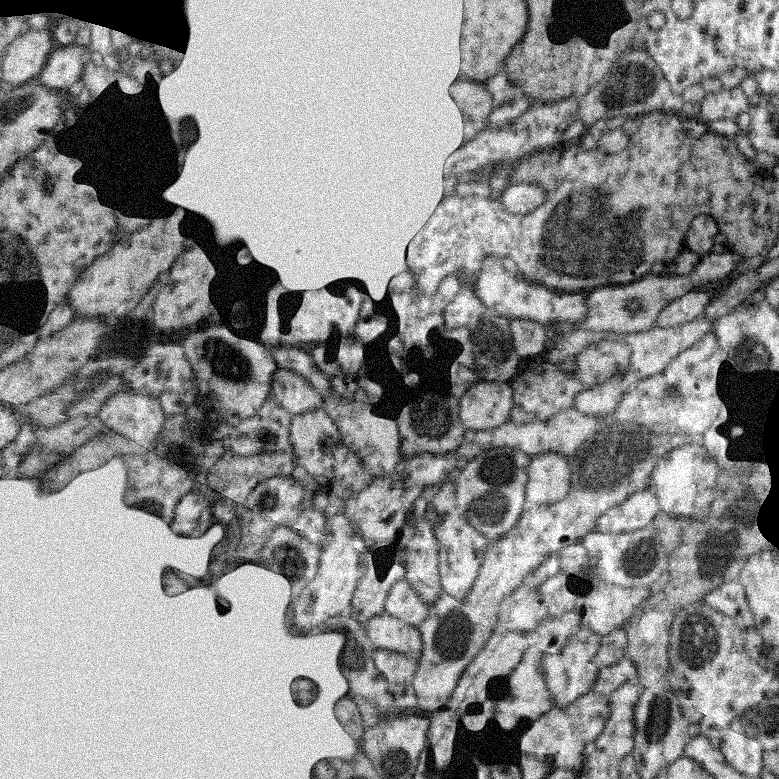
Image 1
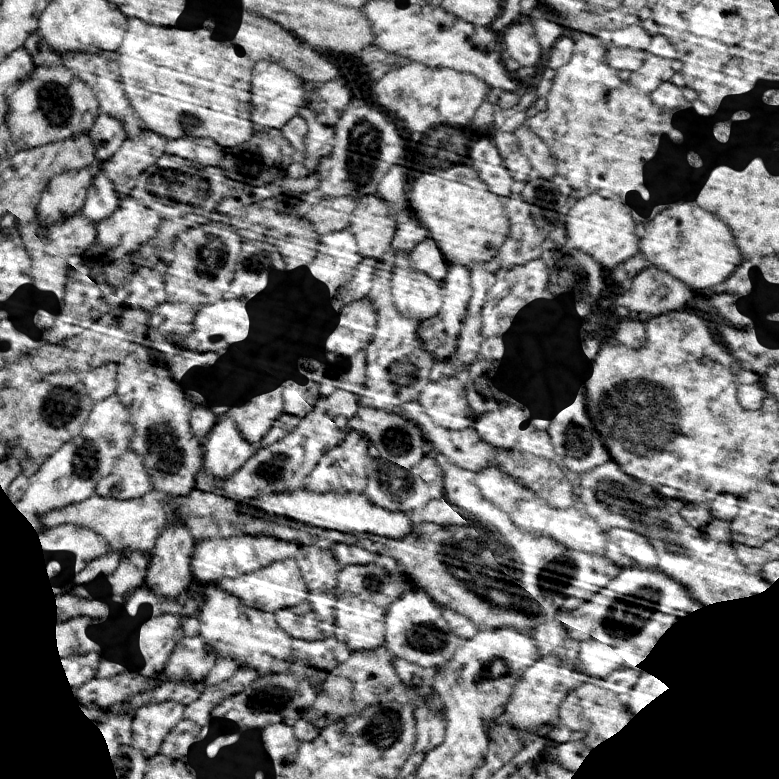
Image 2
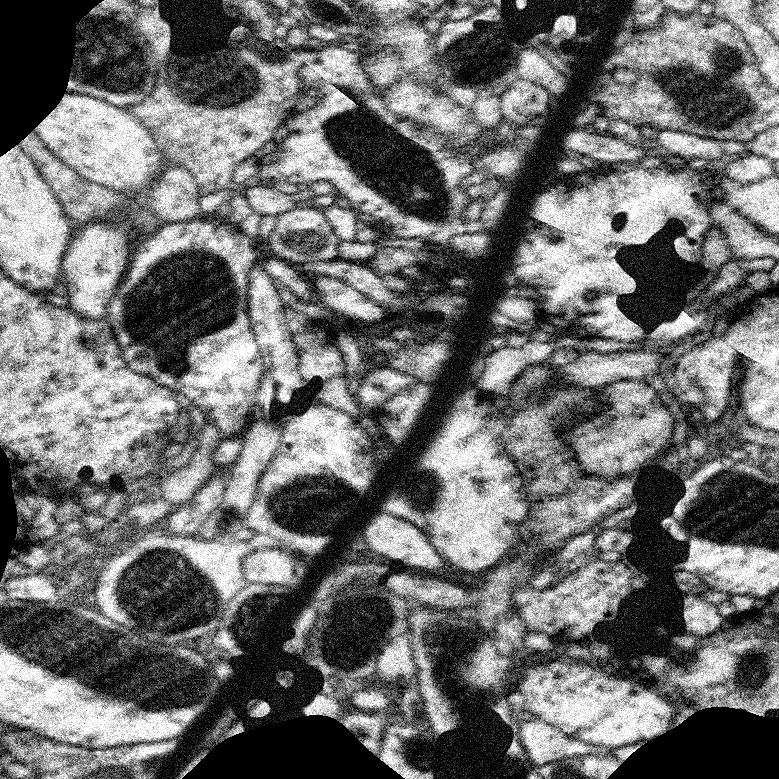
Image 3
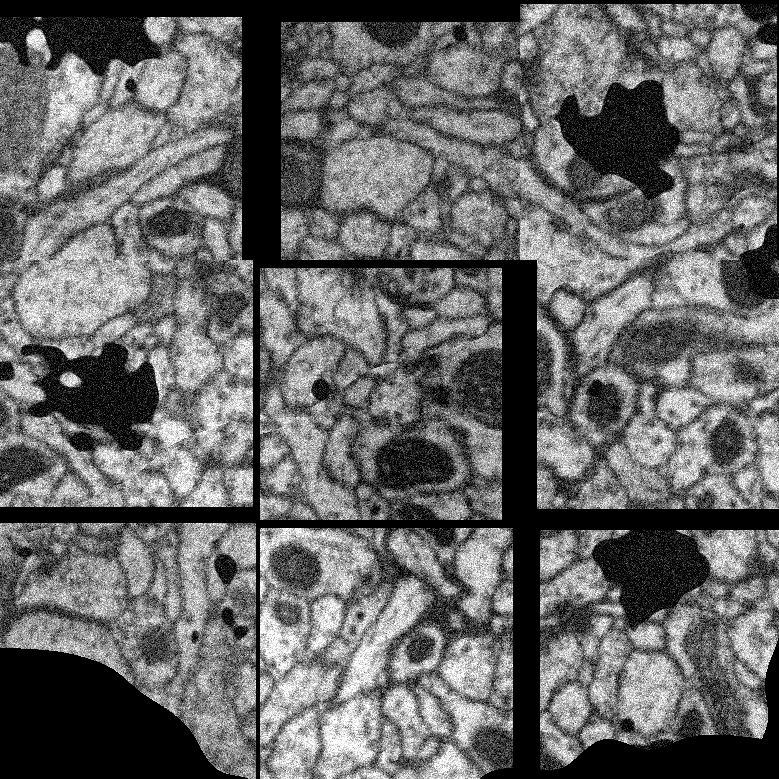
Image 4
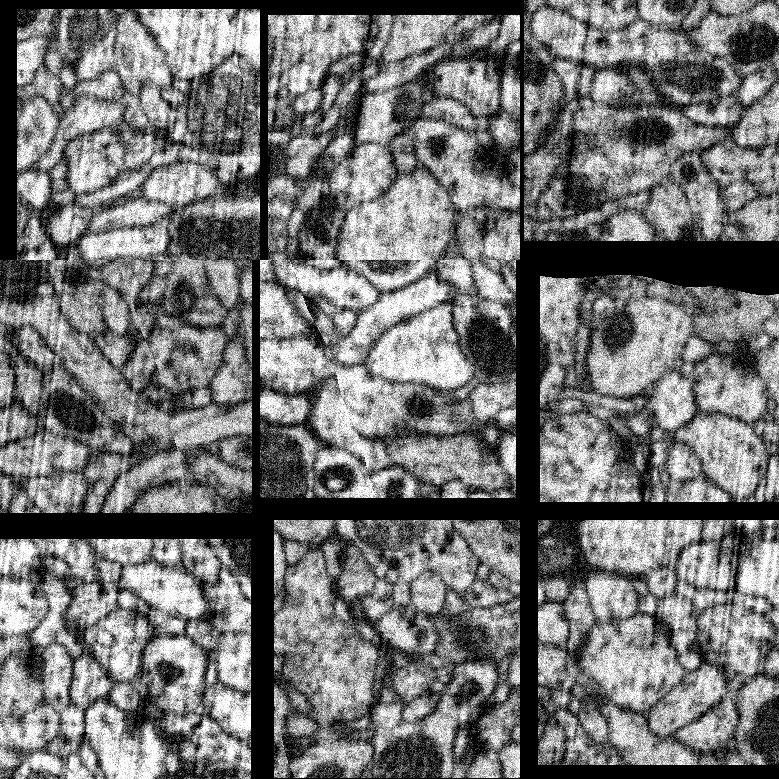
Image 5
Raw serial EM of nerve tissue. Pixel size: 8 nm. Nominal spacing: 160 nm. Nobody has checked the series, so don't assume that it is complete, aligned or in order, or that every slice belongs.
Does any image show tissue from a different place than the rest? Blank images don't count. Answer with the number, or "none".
3

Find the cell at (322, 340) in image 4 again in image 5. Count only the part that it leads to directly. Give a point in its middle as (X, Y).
(701, 689)

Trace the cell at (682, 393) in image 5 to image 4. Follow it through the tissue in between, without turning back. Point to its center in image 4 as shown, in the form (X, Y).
(159, 29)

